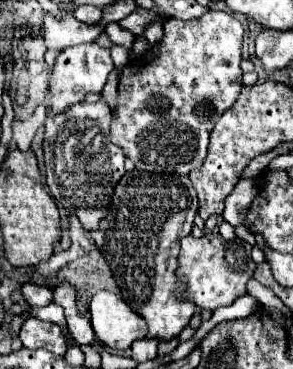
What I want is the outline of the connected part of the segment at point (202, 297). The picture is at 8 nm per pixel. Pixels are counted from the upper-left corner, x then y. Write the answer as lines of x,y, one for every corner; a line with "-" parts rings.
209,233
203,235
201,239
195,239
191,235
181,239
181,257
177,275
187,283
185,295
193,299
193,303
201,309
215,311
247,295
247,281
249,277
253,277
253,271
255,263
251,259
251,245
243,239
225,241
219,233

